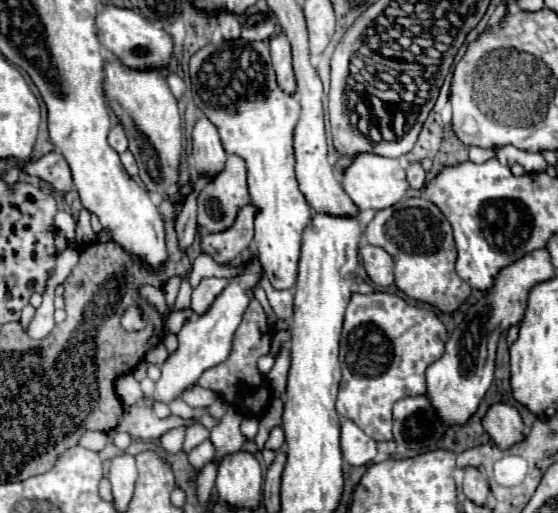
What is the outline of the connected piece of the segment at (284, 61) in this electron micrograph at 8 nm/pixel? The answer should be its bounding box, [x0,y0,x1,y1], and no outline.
[270,33,296,93]

